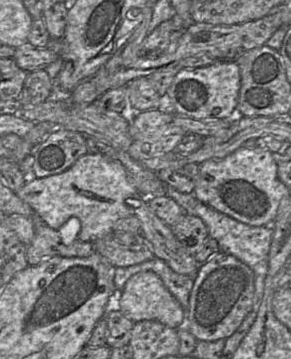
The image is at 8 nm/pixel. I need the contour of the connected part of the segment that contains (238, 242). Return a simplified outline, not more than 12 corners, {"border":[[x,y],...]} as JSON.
{"border":[[167,186],[203,220],[221,252],[254,273],[255,310],[268,273],[273,225],[249,226]]}

